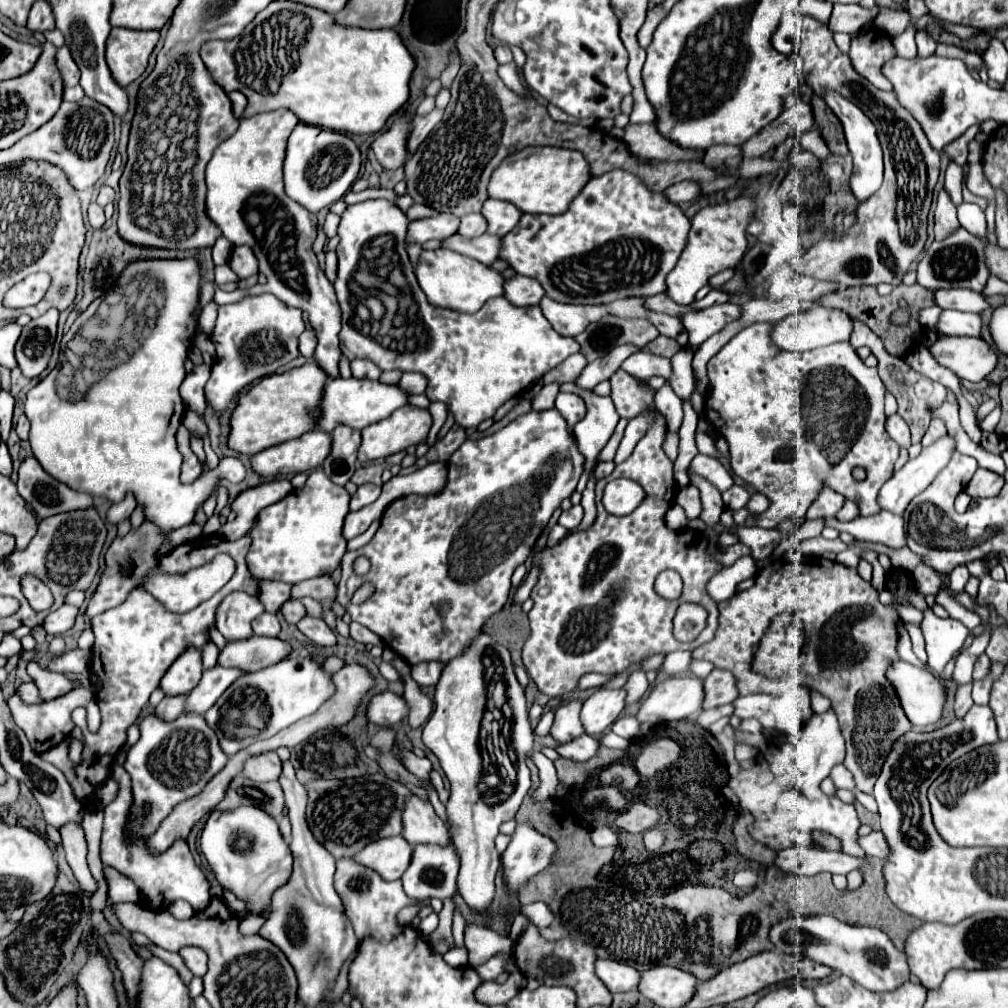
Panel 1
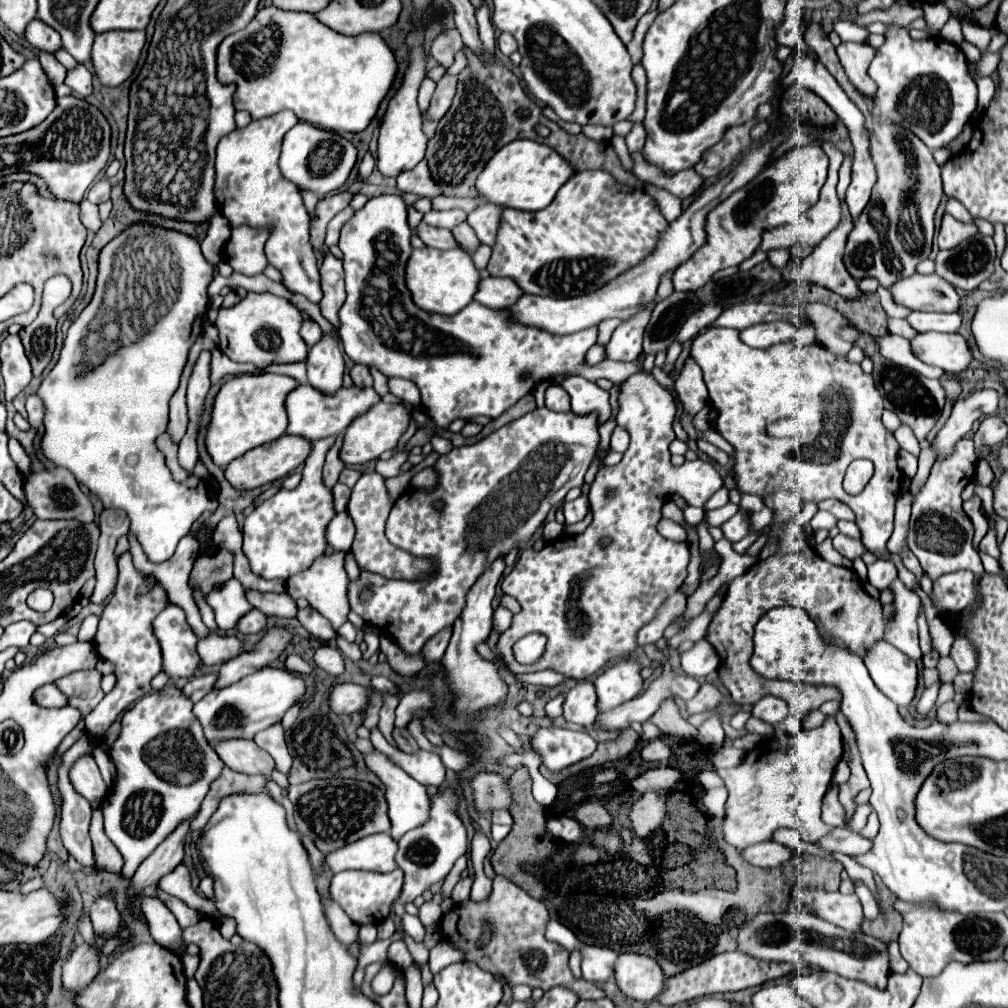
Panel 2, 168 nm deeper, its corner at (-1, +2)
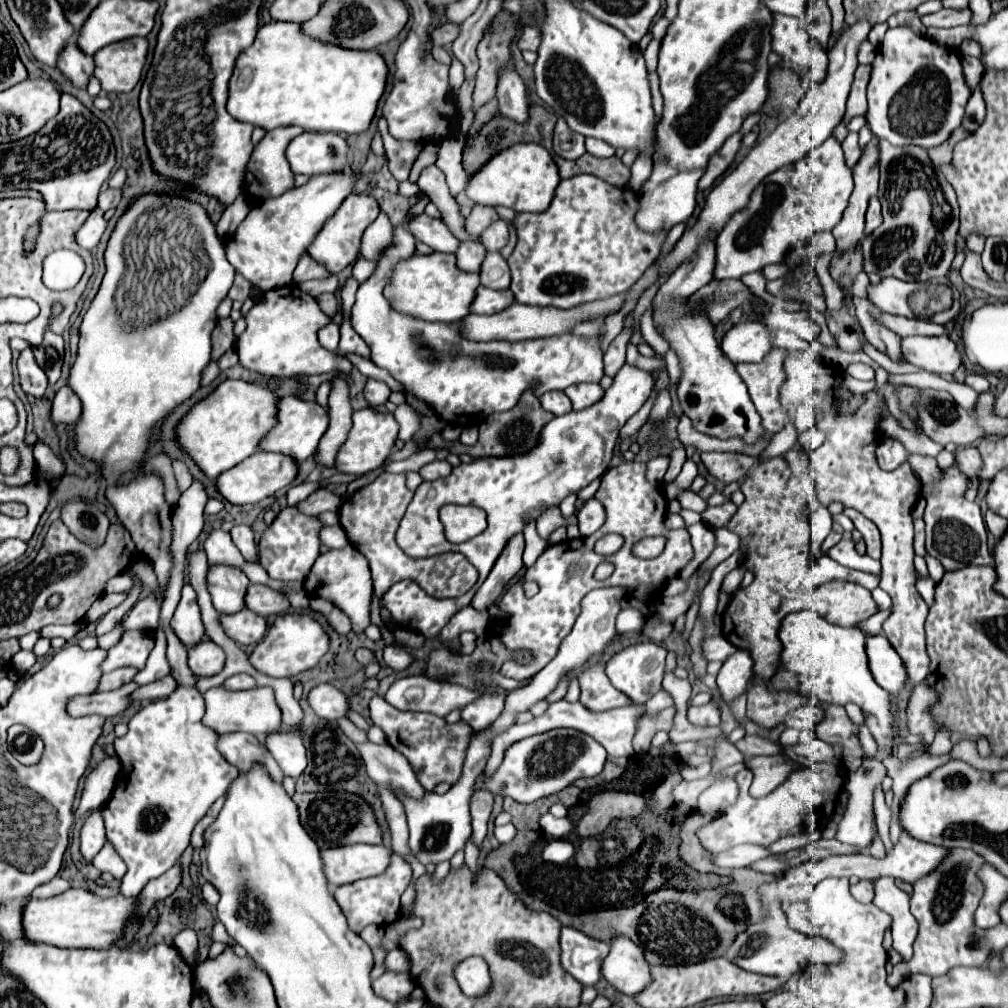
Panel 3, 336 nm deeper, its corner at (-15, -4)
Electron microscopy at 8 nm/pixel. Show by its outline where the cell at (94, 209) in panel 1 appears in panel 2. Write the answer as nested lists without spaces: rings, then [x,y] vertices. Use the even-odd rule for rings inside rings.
[[[86,198],[80,202],[80,220],[92,232],[96,232],[102,226],[102,220],[98,216],[98,206],[90,204]]]

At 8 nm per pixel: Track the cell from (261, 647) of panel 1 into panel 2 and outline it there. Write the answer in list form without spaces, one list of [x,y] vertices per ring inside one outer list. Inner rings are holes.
[[[212,634],[204,640],[198,640],[198,654],[206,666],[220,666],[244,652],[244,640],[236,636]]]

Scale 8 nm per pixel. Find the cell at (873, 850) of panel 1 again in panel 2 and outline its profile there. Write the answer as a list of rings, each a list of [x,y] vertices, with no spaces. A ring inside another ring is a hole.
[[[842,826],[842,828],[834,828],[818,846],[826,852],[842,852],[842,854],[858,856],[872,848],[872,840]]]

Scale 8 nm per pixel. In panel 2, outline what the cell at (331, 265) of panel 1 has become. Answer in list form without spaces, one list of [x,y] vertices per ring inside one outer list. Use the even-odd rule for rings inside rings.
[[[326,254],[324,264],[320,268],[320,276],[322,276],[322,288],[324,288],[324,298],[320,302],[322,316],[330,324],[338,326],[338,310],[344,304],[344,298],[346,298],[342,260],[332,256],[332,254]]]

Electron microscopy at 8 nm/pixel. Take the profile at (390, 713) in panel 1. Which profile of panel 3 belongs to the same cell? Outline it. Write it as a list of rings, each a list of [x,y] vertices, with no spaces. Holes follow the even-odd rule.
[[[316,684],[308,692],[306,702],[324,720],[338,720],[346,716],[346,710],[348,710],[346,694],[342,694],[332,684]]]

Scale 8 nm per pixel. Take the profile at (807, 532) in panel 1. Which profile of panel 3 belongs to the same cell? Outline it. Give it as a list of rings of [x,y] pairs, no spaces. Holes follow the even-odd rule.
[[[842,538],[836,546],[832,546],[826,556],[830,556],[832,560],[836,560],[842,566],[848,568],[856,568],[856,570],[864,570],[864,572],[872,572],[872,574],[880,574],[880,562],[874,558],[868,558],[868,554],[858,554],[854,550],[854,542],[848,538]]]

